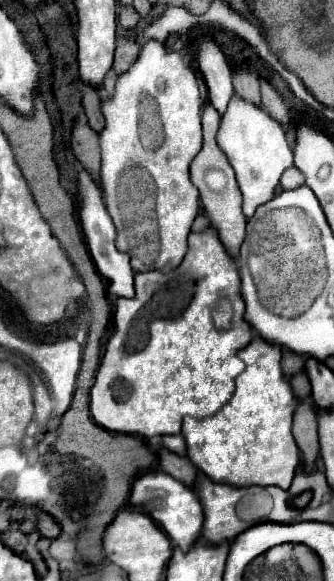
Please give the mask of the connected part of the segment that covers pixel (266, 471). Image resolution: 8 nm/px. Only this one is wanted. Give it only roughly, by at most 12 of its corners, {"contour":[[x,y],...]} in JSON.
{"contour":[[254,339],[228,405],[184,417],[214,483],[288,489],[298,399],[282,349]]}

